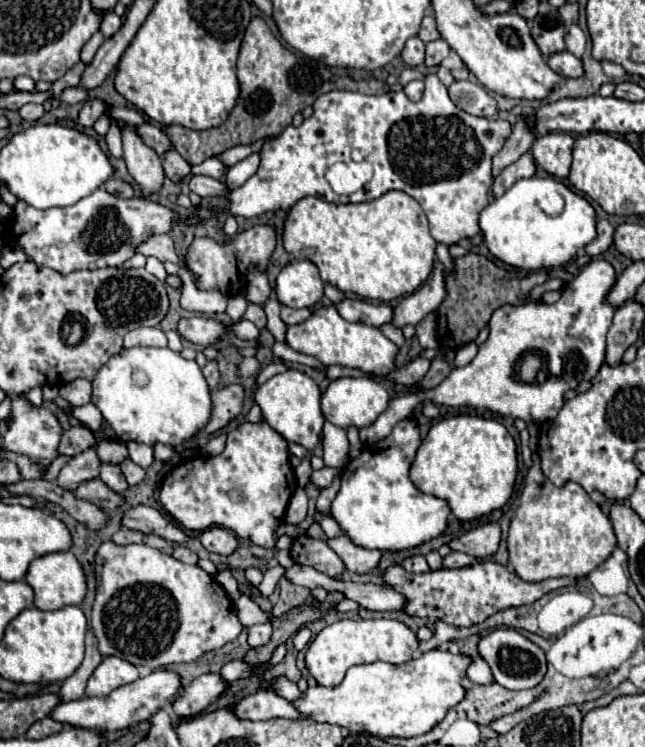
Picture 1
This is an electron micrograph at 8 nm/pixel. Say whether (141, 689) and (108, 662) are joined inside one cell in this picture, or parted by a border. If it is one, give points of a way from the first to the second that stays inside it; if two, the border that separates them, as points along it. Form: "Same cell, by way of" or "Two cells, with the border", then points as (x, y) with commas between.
Two cells, with the border (86, 696), (106, 697), (115, 689), (140, 679), (142, 674)

